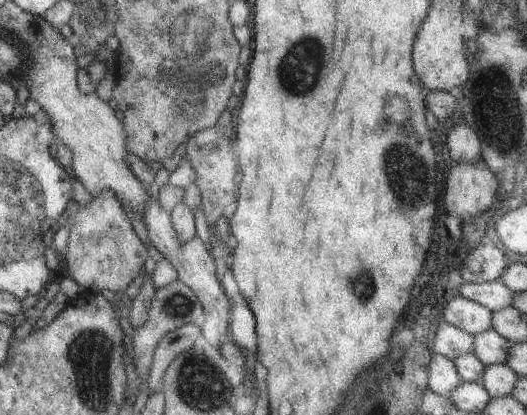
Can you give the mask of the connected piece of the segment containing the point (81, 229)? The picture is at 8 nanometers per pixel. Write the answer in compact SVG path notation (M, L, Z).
M104 189L98 197L80 207L76 215L68 219L66 227L70 229L66 249L62 251L66 273L80 285L80 291L90 291L96 295L106 289L124 293L134 277L142 273L142 265L150 257L132 231L130 215L122 209L118 197L110 189Z

